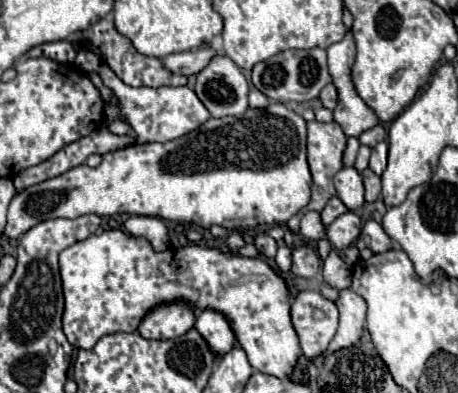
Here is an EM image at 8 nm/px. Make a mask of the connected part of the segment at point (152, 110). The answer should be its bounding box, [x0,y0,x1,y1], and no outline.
[77,50,211,144]

